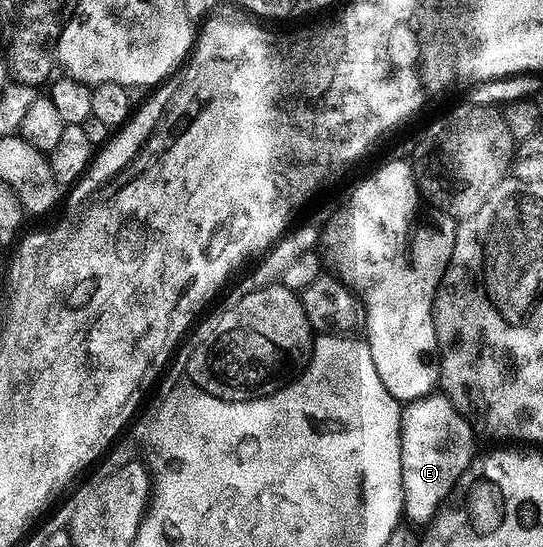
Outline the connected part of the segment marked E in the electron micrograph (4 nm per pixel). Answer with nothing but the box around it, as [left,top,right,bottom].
[400,394,476,525]

